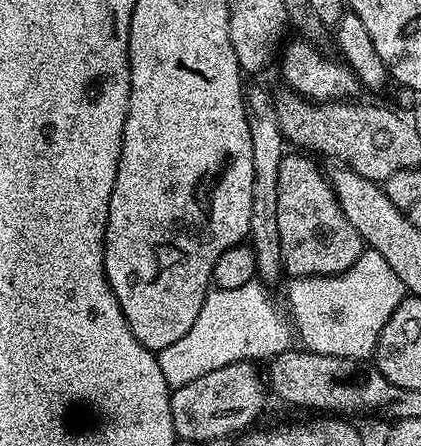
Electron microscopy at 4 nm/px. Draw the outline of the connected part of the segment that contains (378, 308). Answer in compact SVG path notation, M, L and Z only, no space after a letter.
M372 247L363 250L360 258L340 274L299 276L289 282L286 300L290 303L294 328L302 339L301 347L316 354L353 360L373 357L384 322L388 322L392 310L396 310L404 298L400 278L396 278L392 266Z

